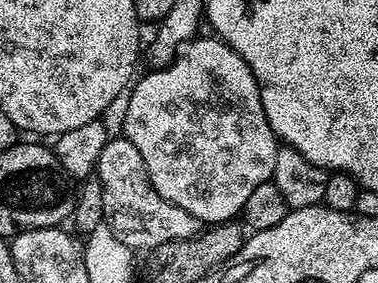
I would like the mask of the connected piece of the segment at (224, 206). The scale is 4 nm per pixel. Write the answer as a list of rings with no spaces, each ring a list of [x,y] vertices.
[[[196,36],[191,41],[183,43],[175,54],[174,62],[170,62],[167,66],[148,69],[148,74],[143,79],[140,77],[130,87],[129,93],[126,95],[126,98],[128,97],[127,111],[123,114],[122,133],[133,144],[133,148],[137,148],[137,152],[141,152],[141,160],[145,160],[145,168],[151,181],[151,187],[160,196],[177,204],[177,208],[185,208],[185,212],[189,212],[189,216],[196,218],[200,224],[222,224],[238,219],[242,215],[245,200],[249,200],[249,195],[253,193],[253,188],[257,188],[257,184],[271,181],[273,163],[277,161],[277,152],[281,143],[275,137],[273,128],[265,116],[259,85],[249,64],[245,64],[243,57],[237,52],[233,52],[233,48],[229,48],[222,38],[218,36],[203,37]]]

